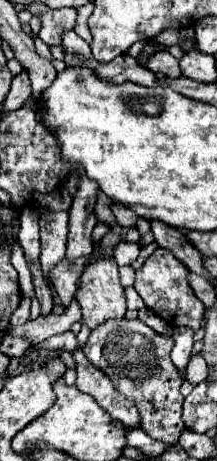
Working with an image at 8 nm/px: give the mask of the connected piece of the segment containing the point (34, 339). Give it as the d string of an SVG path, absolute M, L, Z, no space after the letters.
M73 301L63 315L51 315L51 317L37 317L35 321L27 321L25 323L25 333L23 337L29 339L29 347L25 351L25 355L29 355L33 351L35 345L39 345L41 341L49 339L51 335L59 335L71 329L71 325L75 321L81 321L81 309L77 305L77 301Z

